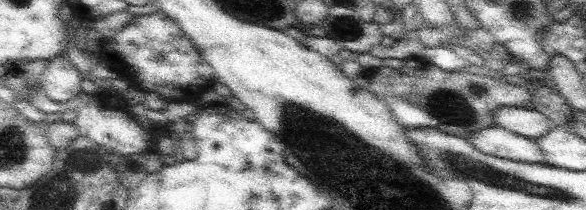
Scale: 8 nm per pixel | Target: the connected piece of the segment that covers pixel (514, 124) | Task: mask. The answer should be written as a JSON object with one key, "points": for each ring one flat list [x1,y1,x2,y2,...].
{"points":[[501,107,496,112,496,124,515,132,515,134,537,139,550,131,549,120,545,114,530,108]]}

